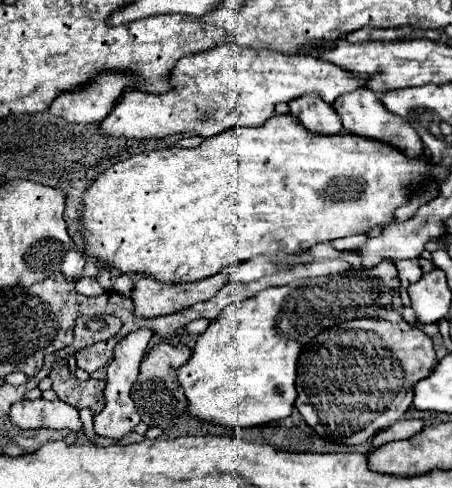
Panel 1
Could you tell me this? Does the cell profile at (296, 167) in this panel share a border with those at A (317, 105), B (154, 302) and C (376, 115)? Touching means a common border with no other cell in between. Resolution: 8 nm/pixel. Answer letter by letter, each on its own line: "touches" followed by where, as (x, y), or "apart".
A: touches (310, 130)
B: touches (179, 282)
C: touches (384, 142)

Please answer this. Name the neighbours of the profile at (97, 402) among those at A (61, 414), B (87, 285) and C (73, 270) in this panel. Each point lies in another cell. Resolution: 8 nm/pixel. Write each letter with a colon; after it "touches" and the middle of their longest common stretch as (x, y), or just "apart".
A: touches (69, 403)
B: apart
C: apart

